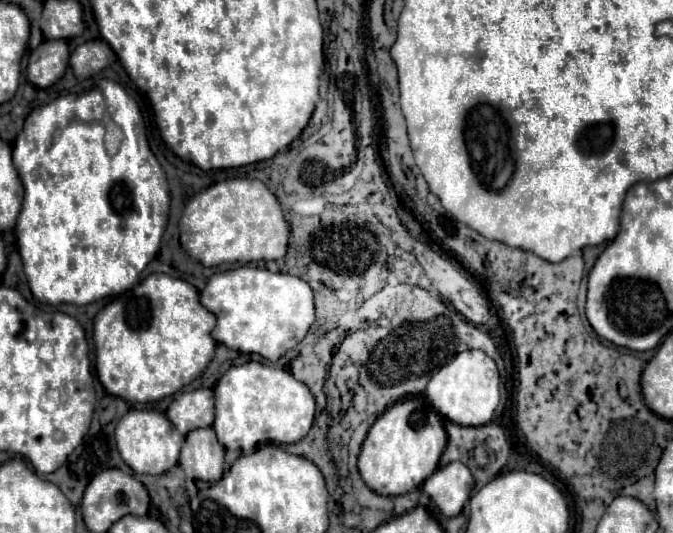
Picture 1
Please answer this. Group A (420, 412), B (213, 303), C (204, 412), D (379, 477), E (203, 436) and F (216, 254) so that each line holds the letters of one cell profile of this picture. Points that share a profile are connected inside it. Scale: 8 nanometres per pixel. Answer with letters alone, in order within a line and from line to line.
A D
B
C
E
F

